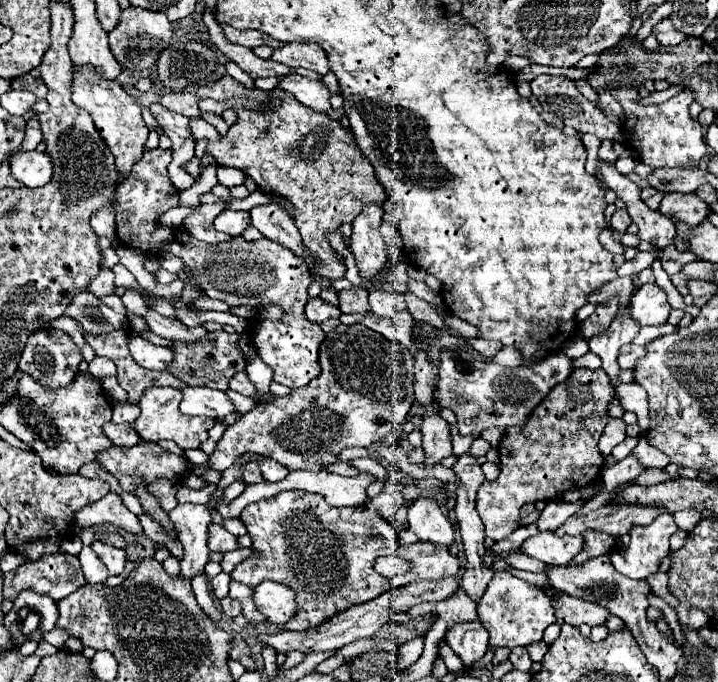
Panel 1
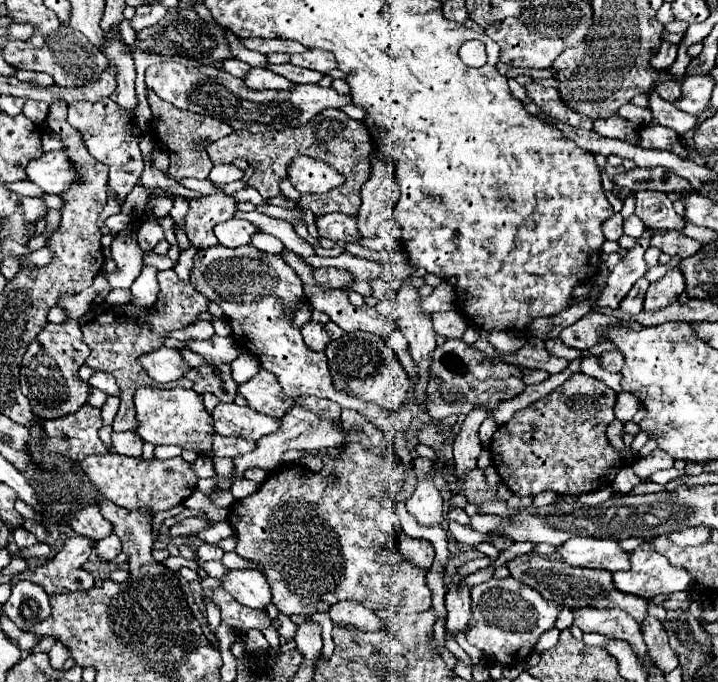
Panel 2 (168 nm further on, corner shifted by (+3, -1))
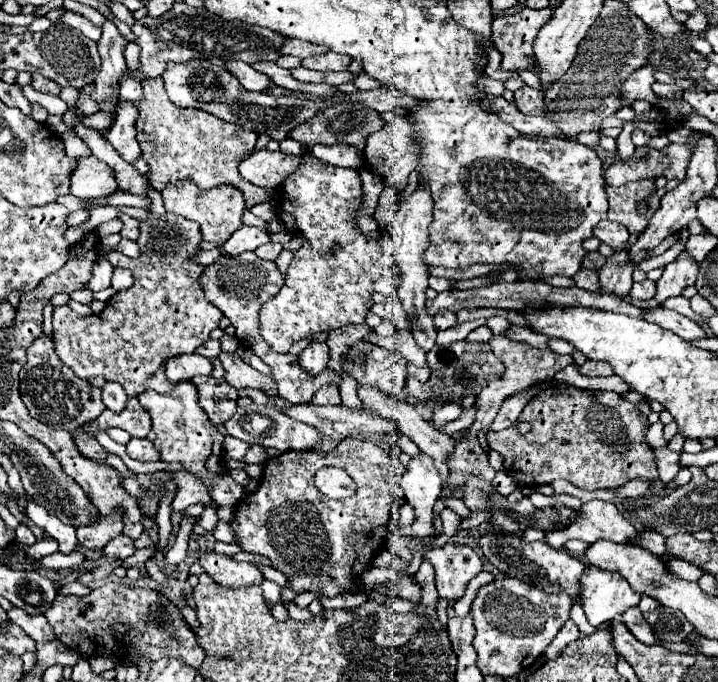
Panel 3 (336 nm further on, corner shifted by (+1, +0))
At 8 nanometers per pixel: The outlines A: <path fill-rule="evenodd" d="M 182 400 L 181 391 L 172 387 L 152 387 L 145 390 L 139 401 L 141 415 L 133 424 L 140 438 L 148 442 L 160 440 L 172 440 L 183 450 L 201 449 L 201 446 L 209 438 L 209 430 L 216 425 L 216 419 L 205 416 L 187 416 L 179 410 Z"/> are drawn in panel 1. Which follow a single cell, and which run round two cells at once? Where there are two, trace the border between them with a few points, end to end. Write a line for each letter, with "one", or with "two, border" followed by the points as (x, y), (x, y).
A: one

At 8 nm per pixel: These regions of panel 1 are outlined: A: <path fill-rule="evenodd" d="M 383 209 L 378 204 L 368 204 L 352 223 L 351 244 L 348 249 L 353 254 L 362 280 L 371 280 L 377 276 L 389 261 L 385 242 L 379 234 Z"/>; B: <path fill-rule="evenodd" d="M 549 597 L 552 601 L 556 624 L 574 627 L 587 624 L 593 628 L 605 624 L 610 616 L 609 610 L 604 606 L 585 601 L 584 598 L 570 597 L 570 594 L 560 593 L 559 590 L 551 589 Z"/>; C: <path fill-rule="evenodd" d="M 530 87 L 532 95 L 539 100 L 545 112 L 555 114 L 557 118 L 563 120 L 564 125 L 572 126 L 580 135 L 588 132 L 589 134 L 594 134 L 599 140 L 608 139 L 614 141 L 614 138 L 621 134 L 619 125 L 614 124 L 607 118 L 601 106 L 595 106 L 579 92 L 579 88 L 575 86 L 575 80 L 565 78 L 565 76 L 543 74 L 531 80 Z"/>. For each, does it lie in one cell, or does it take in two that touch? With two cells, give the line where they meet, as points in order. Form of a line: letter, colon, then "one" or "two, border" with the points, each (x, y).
A: one
B: one
C: one

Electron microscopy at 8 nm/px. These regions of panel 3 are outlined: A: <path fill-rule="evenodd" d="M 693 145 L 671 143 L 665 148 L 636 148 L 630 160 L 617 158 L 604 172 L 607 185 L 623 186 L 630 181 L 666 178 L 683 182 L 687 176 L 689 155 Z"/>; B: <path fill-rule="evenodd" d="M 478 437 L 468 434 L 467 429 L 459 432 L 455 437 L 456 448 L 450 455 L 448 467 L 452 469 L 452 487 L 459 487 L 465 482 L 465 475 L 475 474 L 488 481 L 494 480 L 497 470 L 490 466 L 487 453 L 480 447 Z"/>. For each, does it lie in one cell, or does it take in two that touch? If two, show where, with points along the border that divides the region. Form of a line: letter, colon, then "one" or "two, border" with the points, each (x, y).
A: one
B: one

